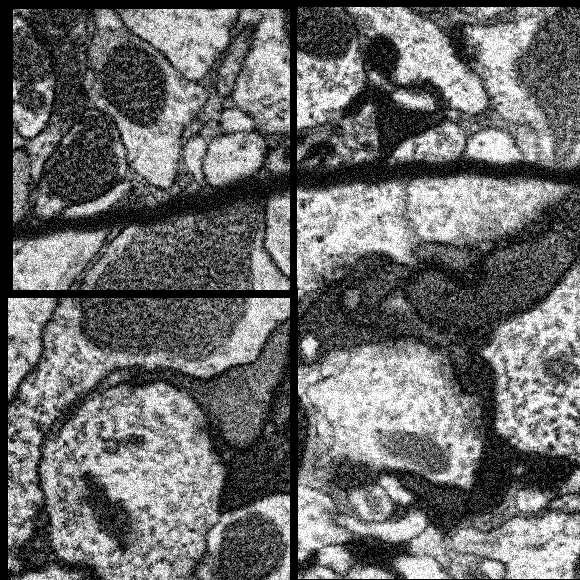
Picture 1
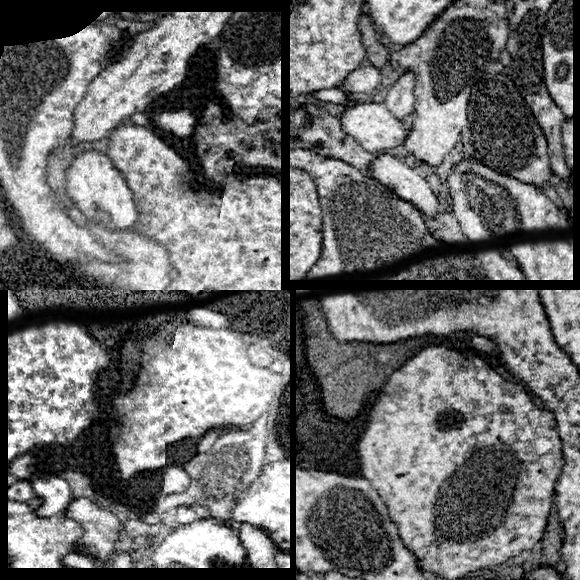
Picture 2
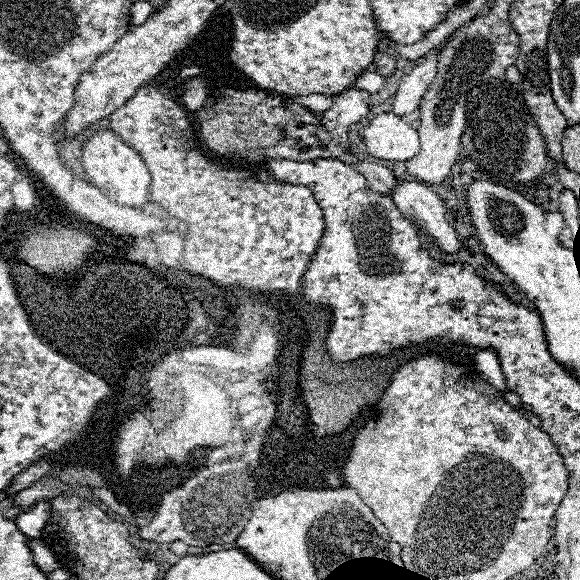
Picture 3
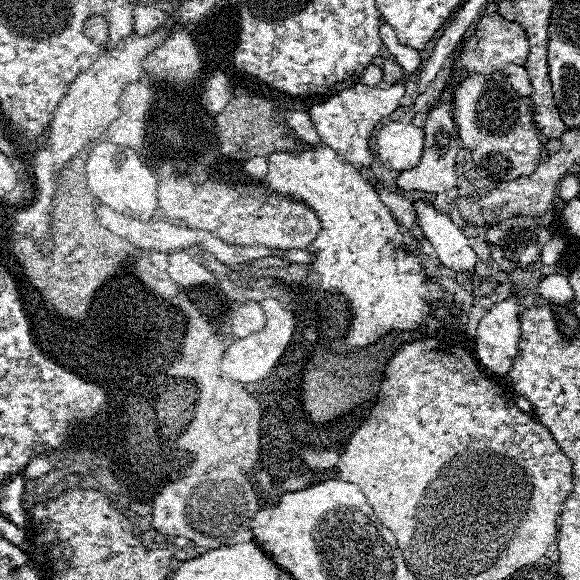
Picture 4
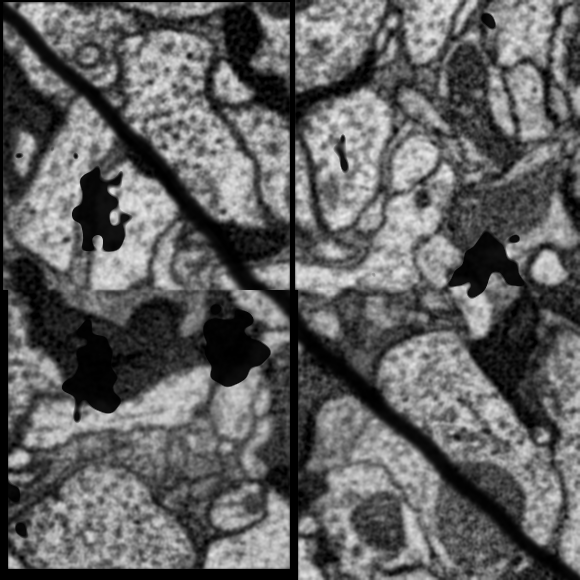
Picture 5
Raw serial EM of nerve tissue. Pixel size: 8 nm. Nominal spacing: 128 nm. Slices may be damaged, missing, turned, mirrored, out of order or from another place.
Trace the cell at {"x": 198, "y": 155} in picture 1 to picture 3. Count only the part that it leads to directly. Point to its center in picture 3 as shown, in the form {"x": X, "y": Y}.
{"x": 412, "y": 88}

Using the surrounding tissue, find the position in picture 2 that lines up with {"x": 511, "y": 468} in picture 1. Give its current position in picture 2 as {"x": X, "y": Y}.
{"x": 78, "y": 462}

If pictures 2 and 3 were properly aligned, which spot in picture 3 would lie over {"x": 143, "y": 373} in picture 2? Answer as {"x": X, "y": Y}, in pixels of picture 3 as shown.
{"x": 140, "y": 389}

